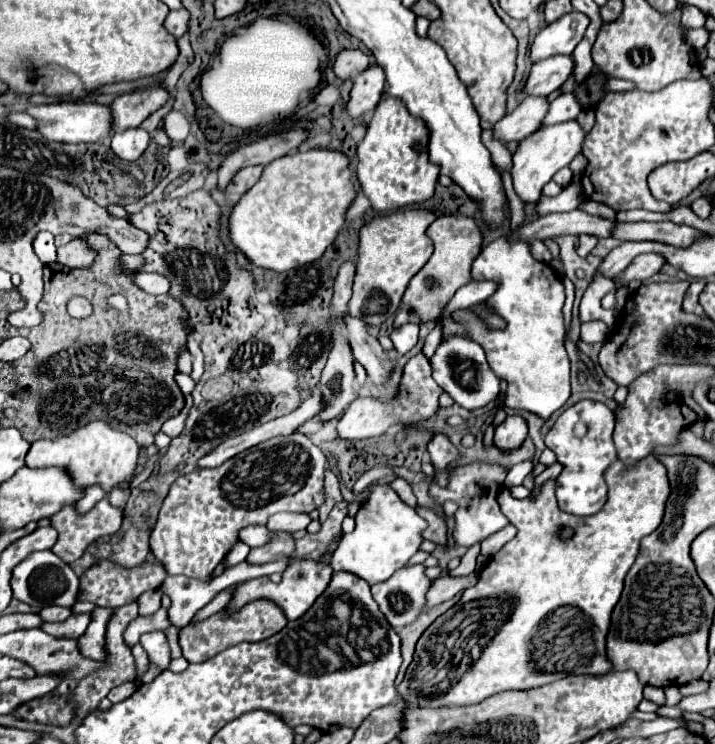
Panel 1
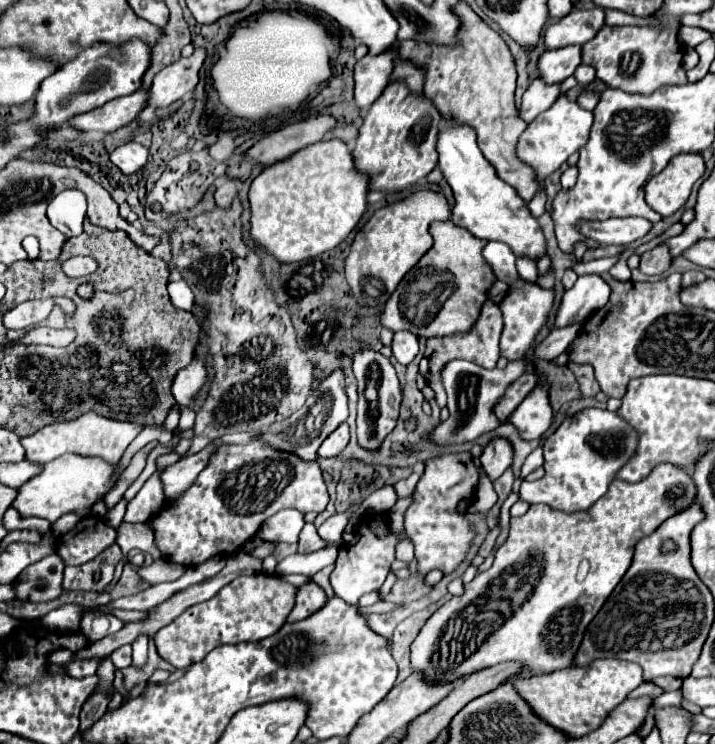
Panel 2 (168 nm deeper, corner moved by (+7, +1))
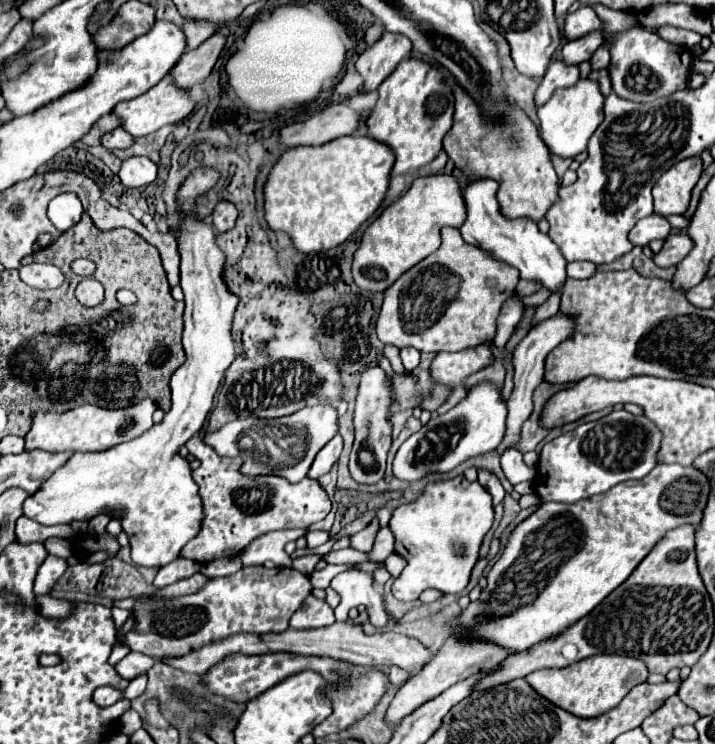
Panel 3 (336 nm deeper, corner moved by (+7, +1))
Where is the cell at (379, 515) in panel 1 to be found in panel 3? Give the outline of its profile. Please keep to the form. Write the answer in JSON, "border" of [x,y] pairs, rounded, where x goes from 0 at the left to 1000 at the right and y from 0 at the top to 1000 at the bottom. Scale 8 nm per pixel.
{"border":[[[487,765],[476,773],[470,773],[464,778],[462,789],[476,800],[476,813],[467,819],[470,835],[481,835],[492,816],[509,813],[517,824],[517,835],[526,843],[540,840],[543,832],[534,819],[534,800],[529,792],[523,792],[520,770],[512,770],[503,765]]]}

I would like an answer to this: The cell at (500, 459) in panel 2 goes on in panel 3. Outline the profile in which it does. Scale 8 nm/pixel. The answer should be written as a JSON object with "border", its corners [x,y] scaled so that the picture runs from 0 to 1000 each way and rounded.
{"border":[[[671,628],[671,630],[669,630],[669,647],[671,647],[671,652],[674,652],[685,665],[688,665],[691,679],[697,679],[697,676],[705,671],[705,663],[708,663],[708,660],[705,660],[699,644],[697,644],[688,633]]]}

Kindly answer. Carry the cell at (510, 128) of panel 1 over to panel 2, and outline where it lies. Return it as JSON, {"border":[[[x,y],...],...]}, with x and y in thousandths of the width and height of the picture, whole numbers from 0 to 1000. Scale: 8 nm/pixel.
{"border":[[[747,106],[744,114],[733,122],[730,130],[730,147],[727,147],[727,157],[741,165],[747,157],[752,157],[755,152],[761,152],[783,128],[783,112],[761,112],[761,106]]]}

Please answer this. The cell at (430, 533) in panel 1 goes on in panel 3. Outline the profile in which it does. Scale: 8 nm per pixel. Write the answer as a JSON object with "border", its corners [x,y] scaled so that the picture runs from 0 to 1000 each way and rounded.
{"border":[[[638,638],[624,647],[604,647],[593,655],[593,660],[573,676],[559,679],[545,698],[545,711],[554,722],[554,743],[562,746],[571,759],[559,770],[559,776],[548,786],[548,797],[559,808],[582,808],[587,797],[599,789],[607,789],[618,797],[643,797],[657,778],[657,767],[669,751],[669,738],[688,708],[691,687],[688,687],[688,668],[669,647],[652,647],[649,638]]]}

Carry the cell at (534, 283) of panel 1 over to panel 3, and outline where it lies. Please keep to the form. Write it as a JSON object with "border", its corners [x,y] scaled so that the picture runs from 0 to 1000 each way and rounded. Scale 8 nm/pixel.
{"border":[[[713,601],[710,606],[705,606],[705,612],[702,612],[702,630],[705,630],[705,638],[710,641],[710,647],[716,652],[730,649],[730,647],[744,647],[747,638],[750,638],[747,630],[736,628],[736,622],[730,620],[730,609],[722,601]]]}

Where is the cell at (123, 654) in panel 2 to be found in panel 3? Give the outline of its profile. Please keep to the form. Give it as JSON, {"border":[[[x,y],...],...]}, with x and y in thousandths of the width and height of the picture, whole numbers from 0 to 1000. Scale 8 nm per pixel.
{"border":[[[183,875],[161,894],[161,899],[173,913],[182,915],[190,907],[206,905],[215,891],[217,888],[211,883]]]}

